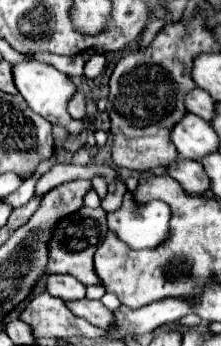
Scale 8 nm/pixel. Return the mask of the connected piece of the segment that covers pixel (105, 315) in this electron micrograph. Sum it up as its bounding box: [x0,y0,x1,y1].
[66,300,114,328]

